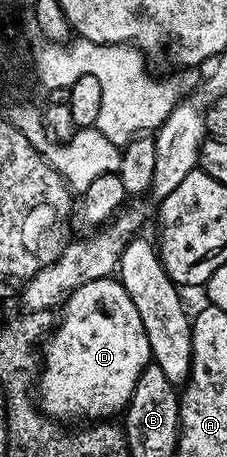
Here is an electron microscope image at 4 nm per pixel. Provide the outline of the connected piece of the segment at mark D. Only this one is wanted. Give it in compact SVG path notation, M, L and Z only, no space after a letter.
M108 278L97 282L85 282L61 306L63 317L58 317L53 331L41 348L41 367L37 373L37 402L44 413L54 420L61 418L85 418L87 422L99 422L115 418L126 409L132 398L139 375L152 363L149 339L141 324L137 306L125 294L125 286L118 279Z

